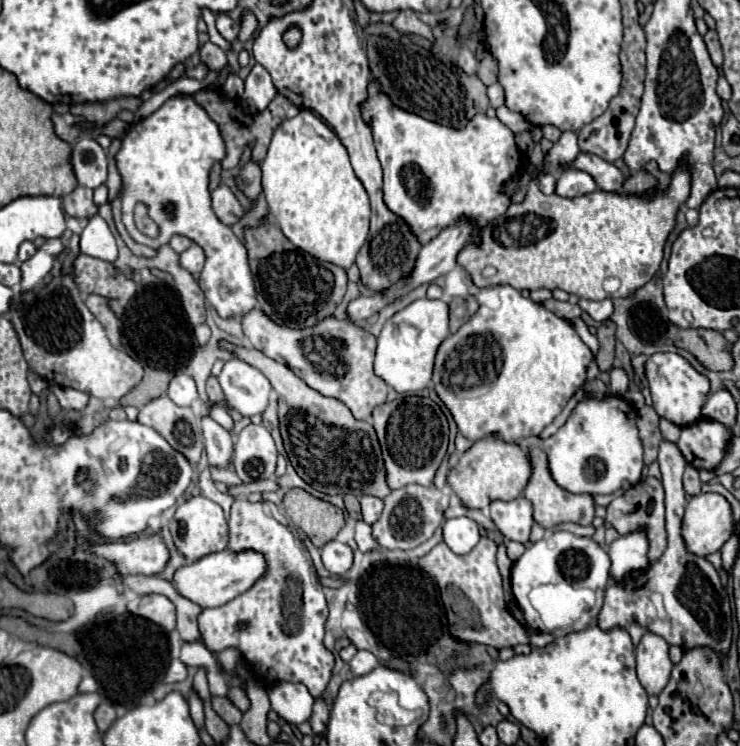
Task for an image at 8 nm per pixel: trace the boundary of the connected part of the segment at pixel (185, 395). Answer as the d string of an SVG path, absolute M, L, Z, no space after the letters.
M179 374L171 380L167 396L177 404L177 406L191 406L197 400L197 388L191 376Z

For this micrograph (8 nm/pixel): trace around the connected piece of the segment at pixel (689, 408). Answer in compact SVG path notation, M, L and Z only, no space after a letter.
M673 352L653 354L647 360L647 380L651 386L653 408L659 416L665 416L677 426L689 426L701 418L701 406L707 400L709 380L695 368L691 368L691 364L685 358Z

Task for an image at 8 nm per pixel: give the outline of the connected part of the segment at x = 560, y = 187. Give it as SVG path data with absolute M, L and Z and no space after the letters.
M565 170L563 174L559 174L557 178L557 186L555 186L555 194L565 196L565 198L575 198L575 196L585 196L597 190L595 180L581 170Z

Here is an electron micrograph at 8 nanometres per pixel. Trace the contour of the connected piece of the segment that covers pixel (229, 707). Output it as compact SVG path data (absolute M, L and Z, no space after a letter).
M213 696L213 710L215 710L229 726L241 722L241 710L239 710L227 696Z

